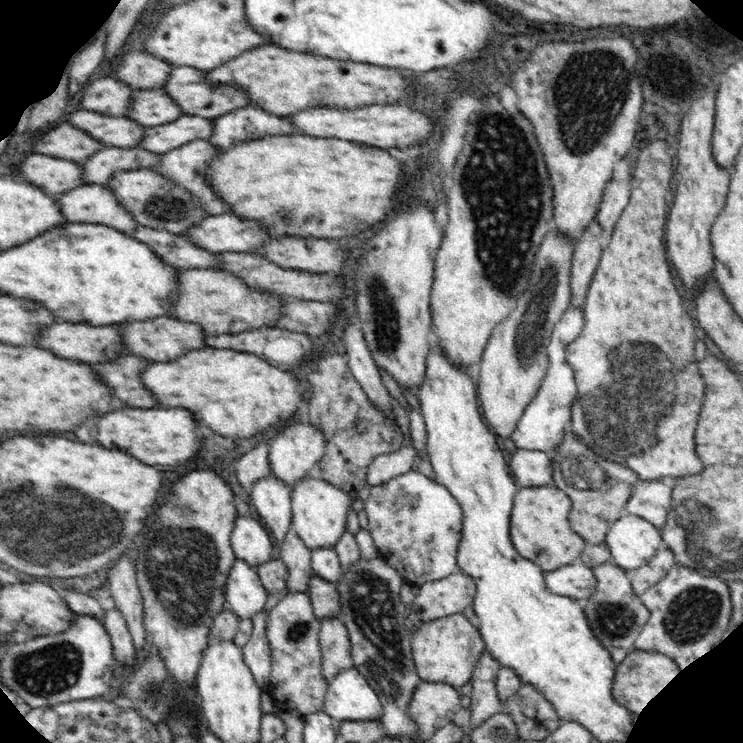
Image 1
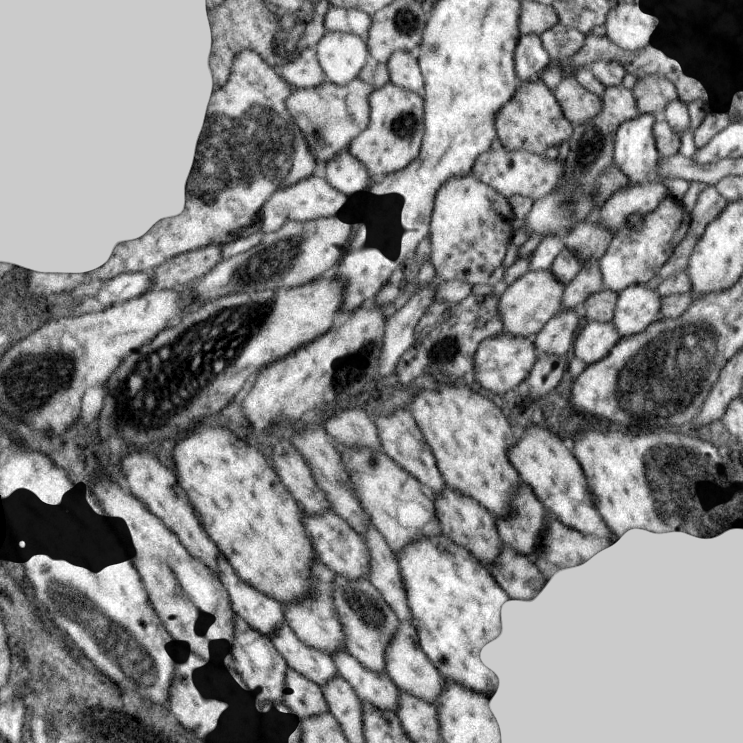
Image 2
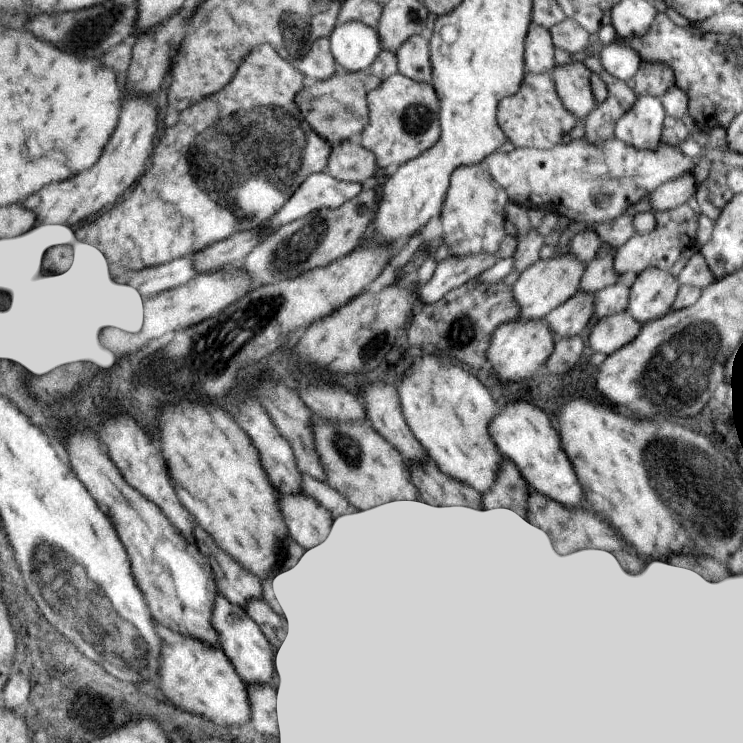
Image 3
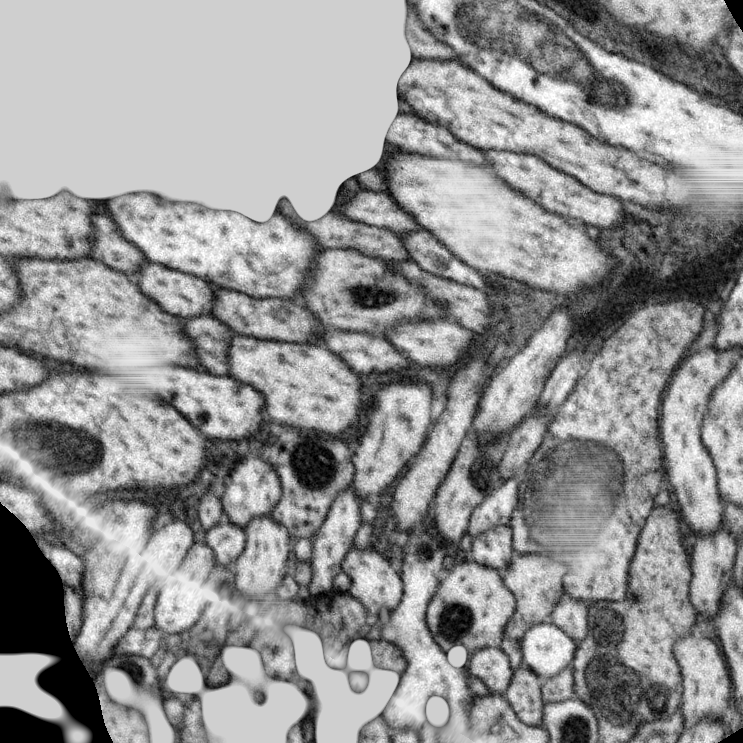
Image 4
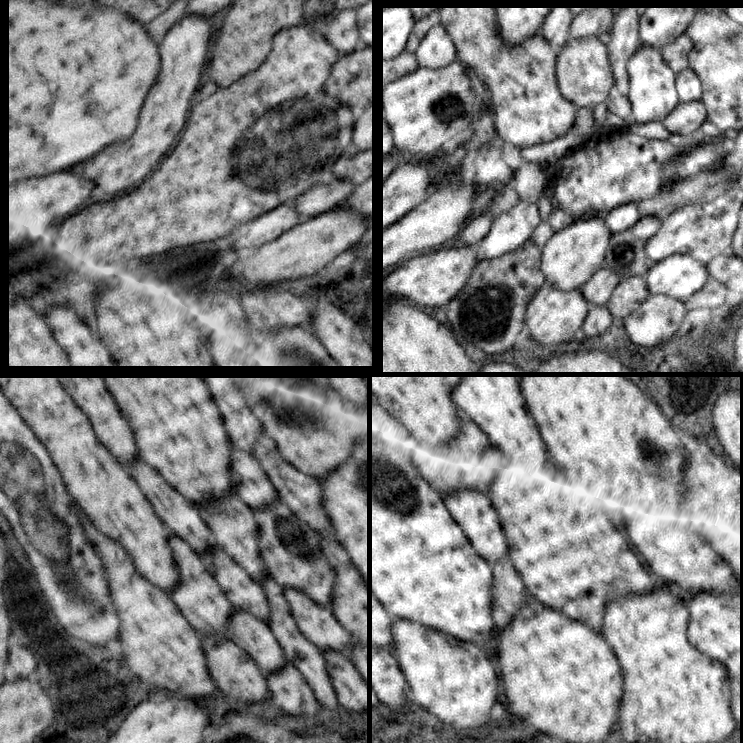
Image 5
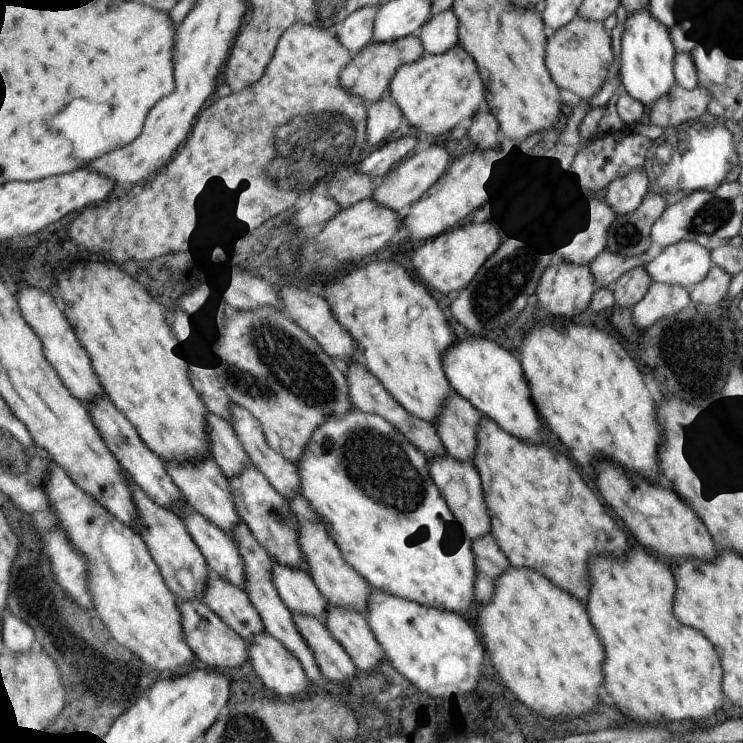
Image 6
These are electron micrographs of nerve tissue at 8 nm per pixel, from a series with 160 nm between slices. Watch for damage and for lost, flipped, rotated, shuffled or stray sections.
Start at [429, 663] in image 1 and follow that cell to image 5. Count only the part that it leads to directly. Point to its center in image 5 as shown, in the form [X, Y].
[522, 80]

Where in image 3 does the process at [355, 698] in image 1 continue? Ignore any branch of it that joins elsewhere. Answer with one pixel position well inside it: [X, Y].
[641, 127]

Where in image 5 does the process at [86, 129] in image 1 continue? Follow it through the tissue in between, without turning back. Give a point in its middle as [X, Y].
[310, 660]

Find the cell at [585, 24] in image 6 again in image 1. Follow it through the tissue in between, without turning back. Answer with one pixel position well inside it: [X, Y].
[432, 705]

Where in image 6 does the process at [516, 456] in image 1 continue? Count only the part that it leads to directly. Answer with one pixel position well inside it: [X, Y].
[385, 117]

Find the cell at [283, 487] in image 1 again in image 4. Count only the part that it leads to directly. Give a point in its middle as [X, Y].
[226, 541]

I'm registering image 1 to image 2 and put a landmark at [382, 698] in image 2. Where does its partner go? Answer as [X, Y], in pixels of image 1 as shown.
[118, 166]

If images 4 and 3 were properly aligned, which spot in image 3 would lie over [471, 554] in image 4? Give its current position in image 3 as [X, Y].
[381, 158]

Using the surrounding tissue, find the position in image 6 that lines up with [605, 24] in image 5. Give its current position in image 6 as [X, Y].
[600, 19]

